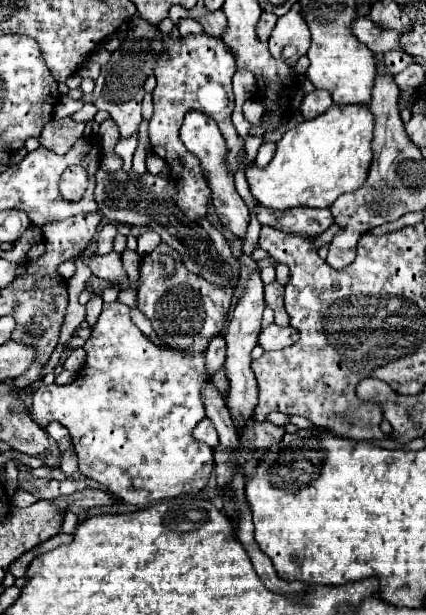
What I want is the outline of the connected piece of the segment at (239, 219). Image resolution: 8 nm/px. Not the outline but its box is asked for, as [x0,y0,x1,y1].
[181,111,249,241]

